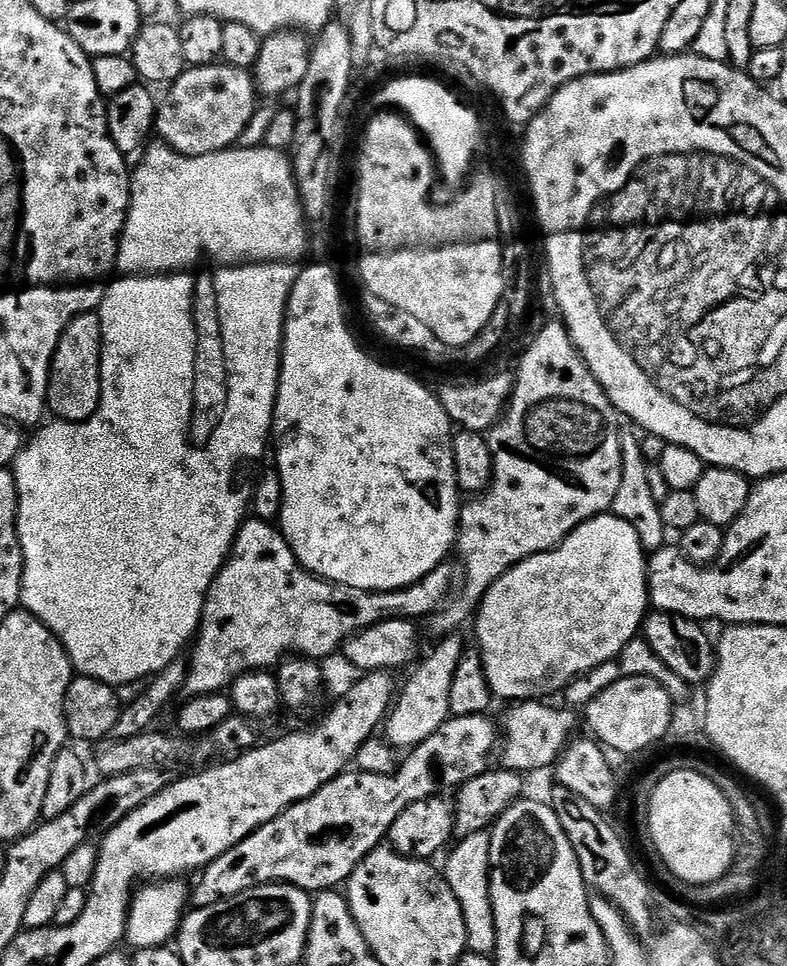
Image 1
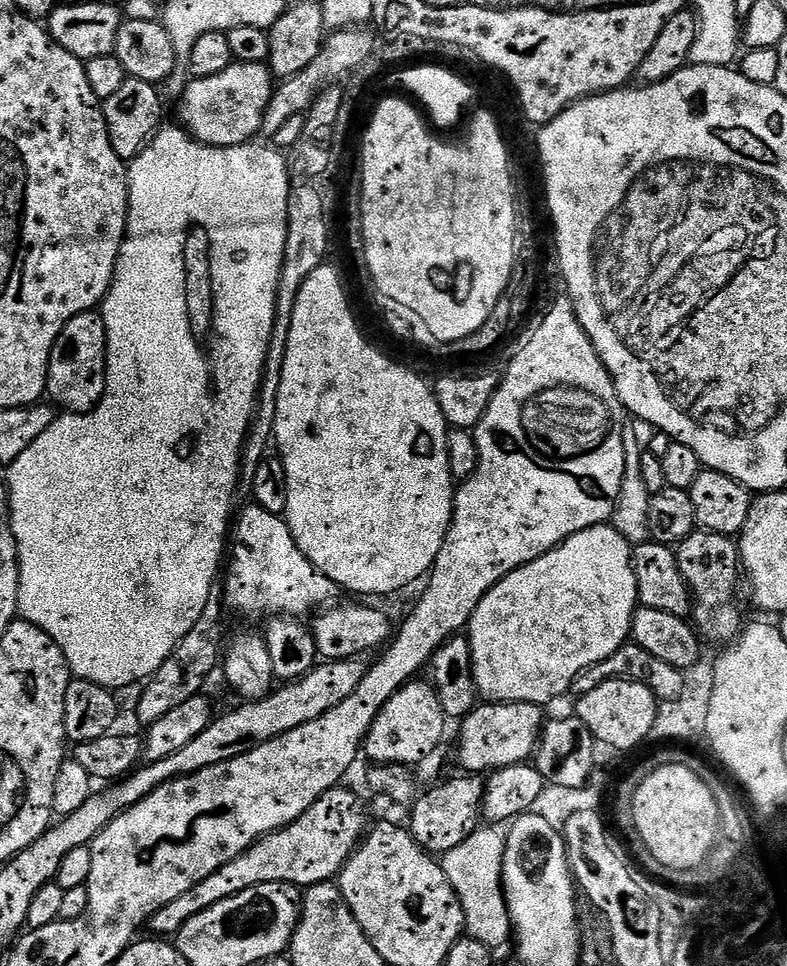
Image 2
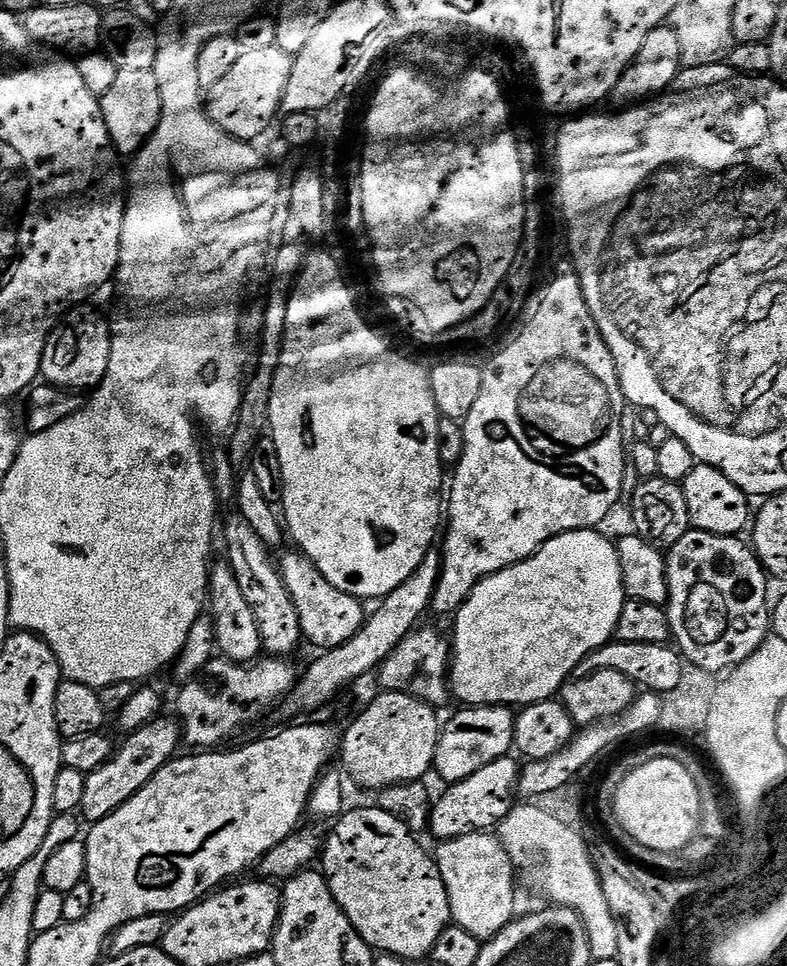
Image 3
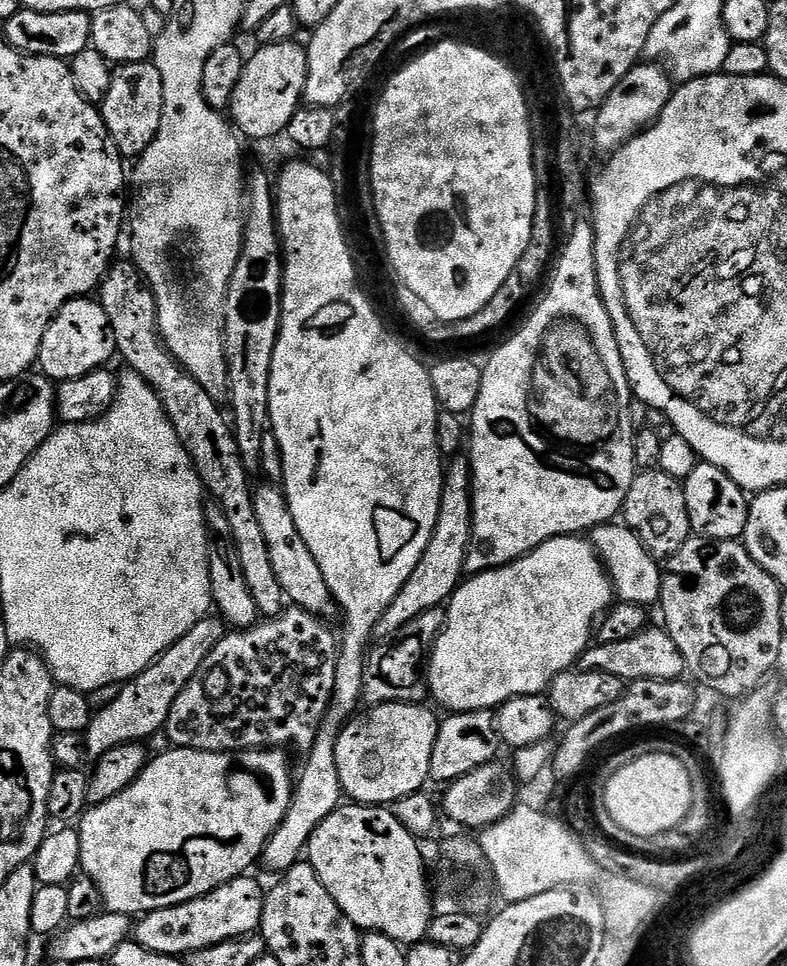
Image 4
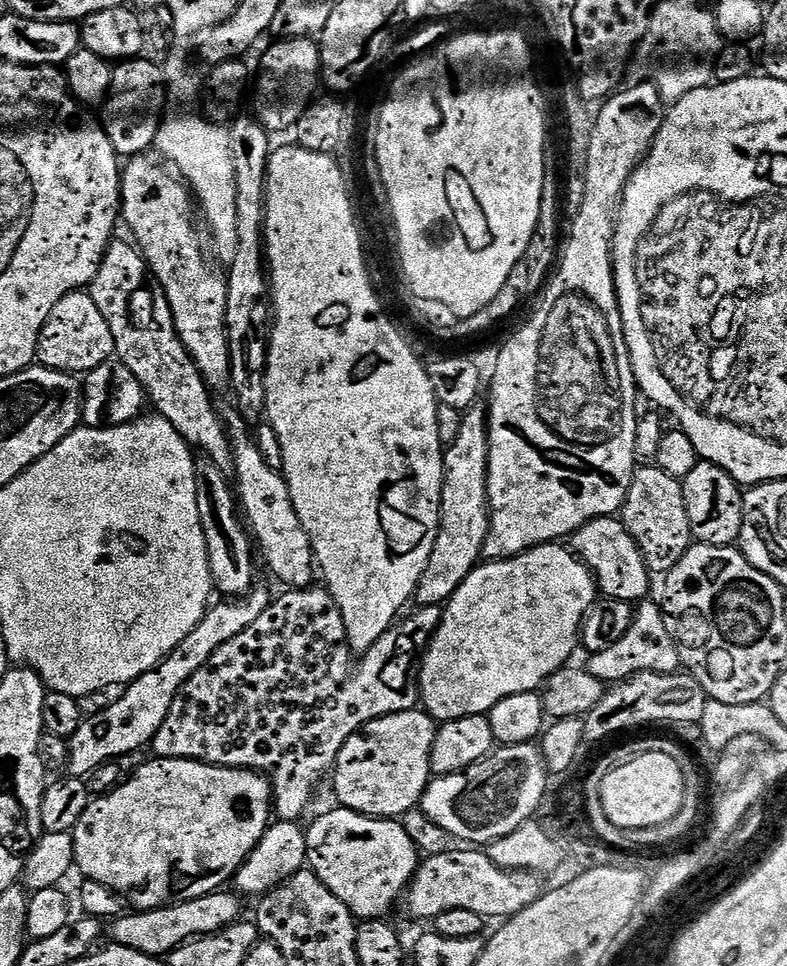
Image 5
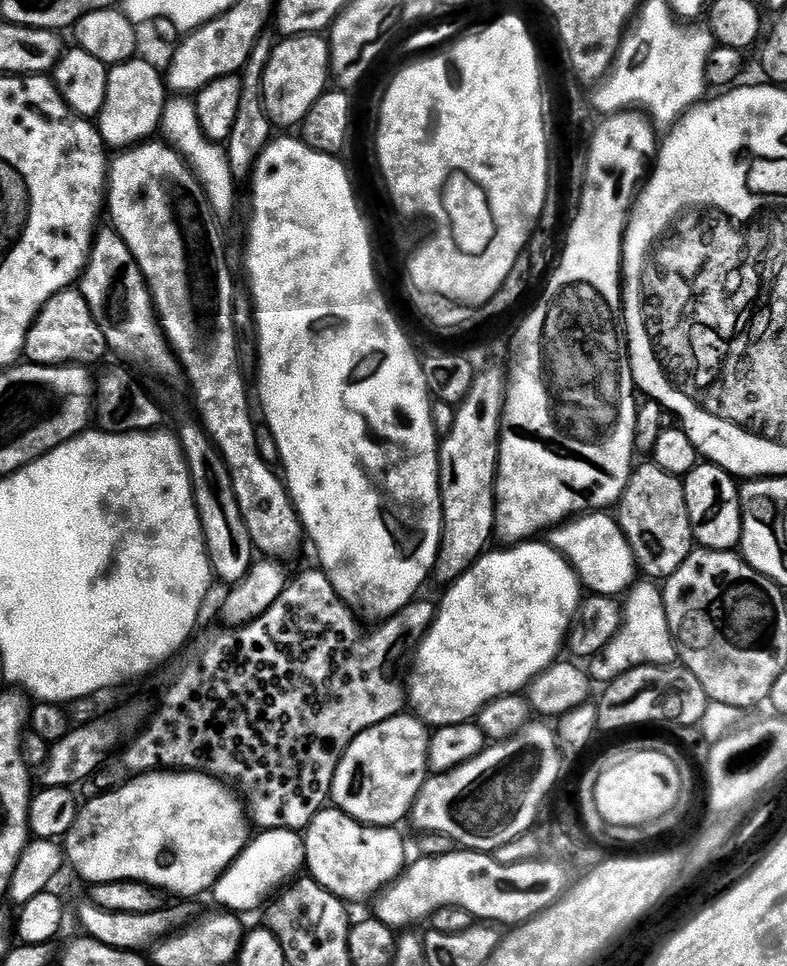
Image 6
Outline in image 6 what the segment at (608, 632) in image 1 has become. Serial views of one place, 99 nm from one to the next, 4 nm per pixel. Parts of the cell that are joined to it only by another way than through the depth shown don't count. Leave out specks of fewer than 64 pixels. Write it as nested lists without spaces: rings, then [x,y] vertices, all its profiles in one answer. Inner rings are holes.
[[[521,542],[515,546],[505,547],[503,549],[505,552],[495,552],[495,550],[485,552],[469,572],[459,576],[449,587],[452,589],[445,594],[444,601],[439,601],[436,609],[436,620],[415,649],[414,659],[411,661],[411,664],[413,663],[412,673],[409,674],[408,680],[406,679],[407,703],[410,705],[411,711],[423,720],[425,725],[438,729],[475,721],[483,708],[494,698],[523,693],[539,672],[545,672],[551,664],[557,663],[559,656],[556,655],[559,654],[560,648],[562,652],[565,647],[568,630],[572,627],[572,621],[575,620],[576,612],[580,608],[582,585],[575,570],[569,566],[568,559],[560,552],[555,552],[551,544],[547,542],[536,543],[540,542]]]

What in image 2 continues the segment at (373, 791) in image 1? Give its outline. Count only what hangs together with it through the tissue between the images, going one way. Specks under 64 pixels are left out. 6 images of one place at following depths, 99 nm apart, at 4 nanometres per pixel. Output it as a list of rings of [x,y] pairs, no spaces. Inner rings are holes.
[[[337,786],[322,794],[322,798],[318,798],[302,818],[263,836],[238,858],[214,870],[210,878],[202,878],[194,890],[186,890],[186,894],[174,898],[174,902],[166,902],[166,906],[148,919],[147,931],[152,931],[149,933],[156,938],[175,937],[194,914],[202,914],[202,910],[210,910],[210,906],[226,902],[226,898],[242,894],[242,890],[250,890],[259,884],[295,884],[305,889],[311,884],[335,881],[366,832],[364,808],[359,798],[344,787]]]

